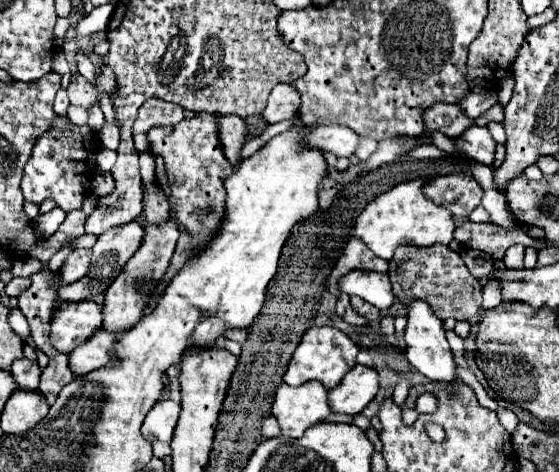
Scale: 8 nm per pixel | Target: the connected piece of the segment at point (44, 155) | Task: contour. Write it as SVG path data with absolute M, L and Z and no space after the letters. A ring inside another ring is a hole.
M57 117L53 121L53 131L37 141L33 155L25 165L25 173L21 179L25 201L39 205L51 197L63 211L81 209L83 193L89 191L89 179L95 175L95 151L97 137L87 125L79 127L73 125L67 117Z

